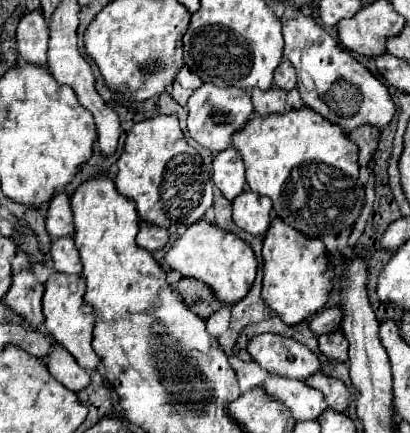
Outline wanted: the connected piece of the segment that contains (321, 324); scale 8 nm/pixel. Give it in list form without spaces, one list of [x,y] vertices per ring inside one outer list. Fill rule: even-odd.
[[[339,306],[335,308],[325,308],[323,312],[315,314],[309,322],[309,328],[313,330],[313,334],[327,334],[339,328],[339,322],[343,320],[343,310]]]

